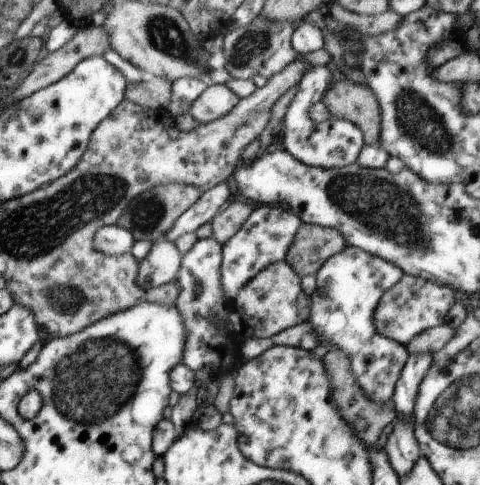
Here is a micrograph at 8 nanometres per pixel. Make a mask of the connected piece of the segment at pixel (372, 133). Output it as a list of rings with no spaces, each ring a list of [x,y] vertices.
[[[344,78],[331,87],[324,95],[331,118],[356,124],[366,145],[378,145],[382,110],[373,90],[368,85],[354,84]]]

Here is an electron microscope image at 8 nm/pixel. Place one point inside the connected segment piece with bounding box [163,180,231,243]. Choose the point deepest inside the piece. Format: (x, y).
(205, 208)

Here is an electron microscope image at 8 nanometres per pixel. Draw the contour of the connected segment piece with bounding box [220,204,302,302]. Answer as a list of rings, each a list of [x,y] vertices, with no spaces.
[[[259,204],[240,230],[228,242],[222,244],[220,280],[224,294],[228,296],[230,302],[236,298],[238,290],[261,270],[274,262],[285,260],[301,223],[301,218],[289,210],[283,210],[278,204]]]

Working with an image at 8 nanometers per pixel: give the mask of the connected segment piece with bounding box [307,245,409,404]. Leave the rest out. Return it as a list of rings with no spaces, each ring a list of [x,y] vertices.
[[[348,245],[342,252],[330,256],[316,272],[316,289],[311,294],[310,322],[320,344],[326,344],[333,350],[340,350],[350,360],[350,372],[358,386],[364,390],[364,396],[374,402],[388,402],[393,398],[396,382],[408,360],[406,345],[386,338],[376,332],[374,312],[382,294],[392,288],[403,272],[358,247]]]

